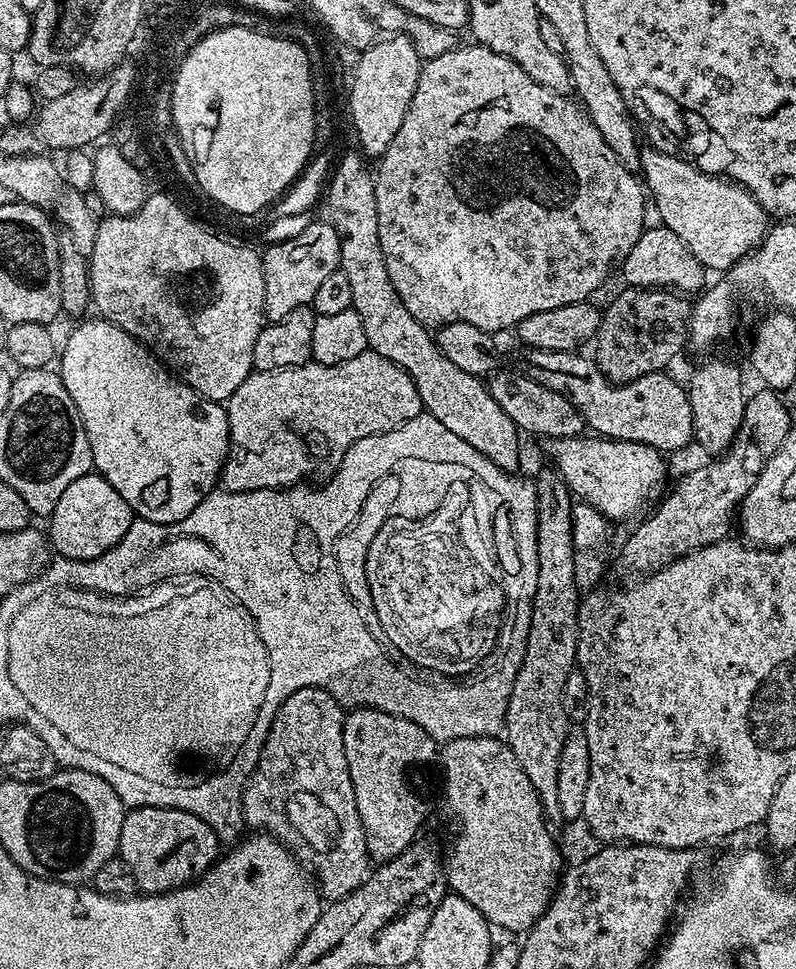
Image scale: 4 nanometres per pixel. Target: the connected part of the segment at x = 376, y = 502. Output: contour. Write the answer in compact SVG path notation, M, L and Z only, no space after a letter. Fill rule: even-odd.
M382 477L374 486L374 490L370 490L370 494L366 498L366 502L362 502L362 510L358 514L358 518L354 518L354 522L343 534L336 540L336 569L342 578L344 588L350 594L350 598L358 606L358 614L362 614L362 622L366 622L366 630L370 630L370 634L374 634L374 638L382 646L382 650L388 659L392 660L397 666L405 663L404 655L390 642L390 638L386 638L386 630L382 630L382 622L378 622L378 610L374 610L374 598L370 594L370 586L366 578L366 554L370 542L374 542L374 534L378 534L378 530L387 521L384 516L385 509L388 509L392 503L393 496L396 496L397 480Z

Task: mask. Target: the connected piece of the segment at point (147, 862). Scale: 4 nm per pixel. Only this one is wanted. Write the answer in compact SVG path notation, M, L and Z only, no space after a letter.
M134 808L124 813L119 859L130 866L141 893L172 892L193 883L216 863L222 845L216 832L202 818L177 808Z

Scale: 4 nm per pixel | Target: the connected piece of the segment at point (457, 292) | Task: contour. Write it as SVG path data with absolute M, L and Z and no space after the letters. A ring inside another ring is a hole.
M468 42L468 45L451 48L446 54L438 54L438 58L424 60L420 65L418 74L418 86L414 90L414 96L410 98L410 106L406 110L406 118L402 118L402 126L398 126L398 134L390 142L383 156L379 157L377 168L374 168L374 179L376 181L376 209L378 210L378 242L382 246L382 258L386 262L386 274L390 274L390 282L394 282L394 290L398 290L398 298L402 298L402 306L414 314L416 321L429 329L435 330L450 322L470 322L470 326L478 326L478 330L486 330L493 334L500 334L503 328L515 329L522 318L530 318L530 314L542 314L542 310L558 310L558 306L570 306L571 304L583 304L589 299L591 292L596 292L604 284L612 263L619 261L623 253L629 252L640 233L646 227L644 221L644 200L646 204L646 188L639 179L635 180L633 173L625 168L624 163L610 150L588 113L571 95L563 92L555 92L530 78L518 62L506 58L502 54L494 54L494 50L482 47L481 44Z

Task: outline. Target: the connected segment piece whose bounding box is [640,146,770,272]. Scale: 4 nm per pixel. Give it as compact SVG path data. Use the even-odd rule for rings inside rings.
M651 146L645 147L640 154L640 168L645 176L643 179L646 181L651 203L652 200L656 203L656 212L660 215L659 223L663 227L674 230L674 234L678 234L678 238L686 242L690 254L694 254L694 258L702 262L705 270L712 271L713 268L714 271L720 272L723 268L735 269L741 260L751 256L760 247L760 243L768 235L770 227L768 213L735 180L729 180L719 174L703 172L692 163L691 159L679 160L678 157L672 155L671 151L657 152Z

